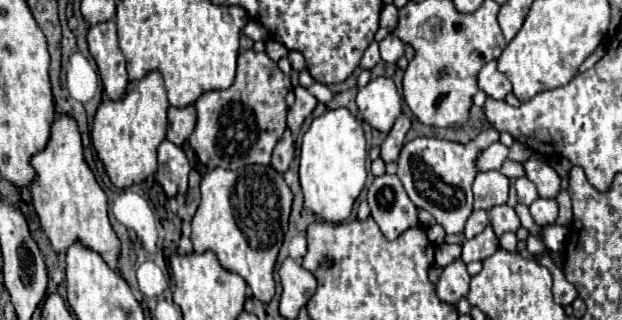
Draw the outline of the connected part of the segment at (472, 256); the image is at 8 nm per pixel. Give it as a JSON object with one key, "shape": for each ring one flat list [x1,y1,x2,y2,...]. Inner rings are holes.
{"shape":[[488,224,481,235,475,235,473,239,467,239,467,241,463,243,461,259,463,259,465,263,485,261,485,259,491,257,497,249,499,249,499,241,497,241,497,237,495,237,495,233,493,233,493,227]]}

